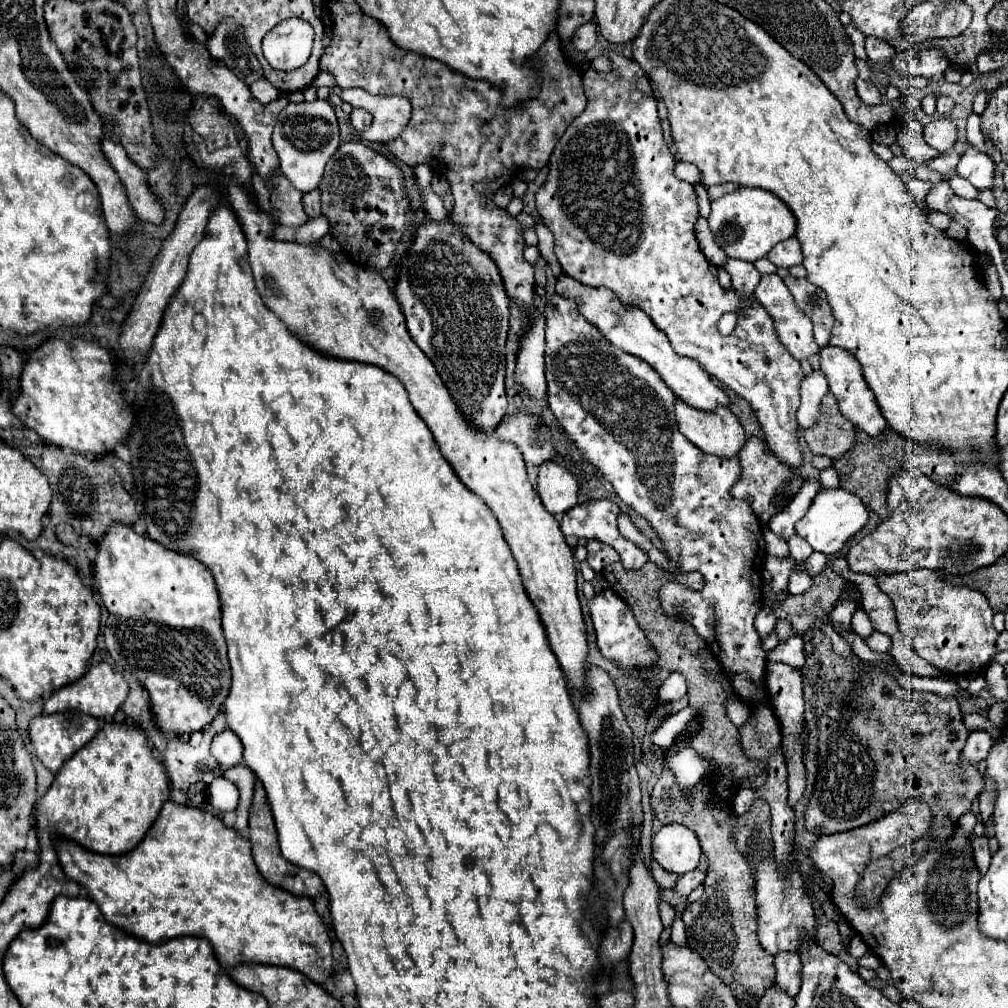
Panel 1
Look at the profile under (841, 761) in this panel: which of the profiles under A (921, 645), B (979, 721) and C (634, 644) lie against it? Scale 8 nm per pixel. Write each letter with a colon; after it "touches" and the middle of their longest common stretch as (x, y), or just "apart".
A: apart
B: touches (965, 724)
C: apart

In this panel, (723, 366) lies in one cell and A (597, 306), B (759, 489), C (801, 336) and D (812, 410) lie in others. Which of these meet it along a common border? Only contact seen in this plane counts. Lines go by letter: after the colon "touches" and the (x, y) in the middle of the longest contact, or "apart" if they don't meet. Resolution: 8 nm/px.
A: touches (648, 316)
B: touches (777, 456)
C: touches (775, 329)
D: touches (799, 403)

